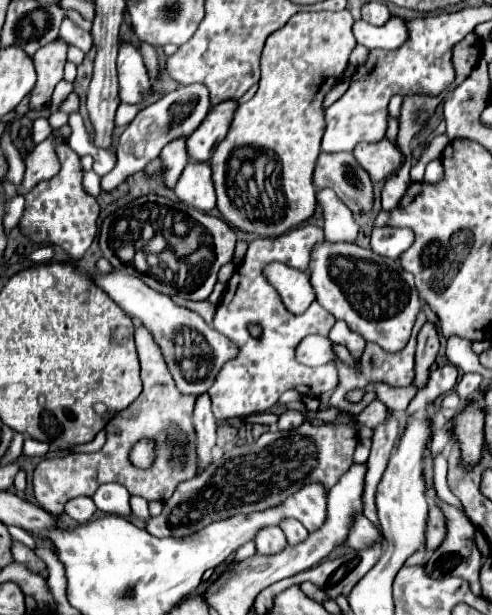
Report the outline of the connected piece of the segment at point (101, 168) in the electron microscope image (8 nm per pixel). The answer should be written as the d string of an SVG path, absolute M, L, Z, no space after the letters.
M99 150L93 160L95 160L92 166L93 172L99 176L105 176L107 172L113 170L117 158L115 158L115 154L111 154L111 150Z

